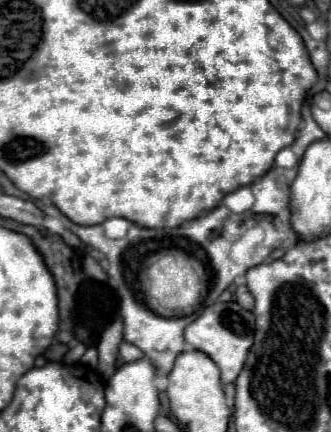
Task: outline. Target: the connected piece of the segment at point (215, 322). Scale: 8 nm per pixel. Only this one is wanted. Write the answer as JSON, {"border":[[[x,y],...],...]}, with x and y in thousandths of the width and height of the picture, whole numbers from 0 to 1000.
{"border":[[[710,694],[704,699],[650,699],[644,708],[625,708],[613,727],[571,750],[559,764],[559,792],[571,806],[619,815],[668,856],[674,889],[704,884],[752,819],[752,806],[764,801],[764,773],[770,773],[770,731],[758,718],[728,713]]]}

